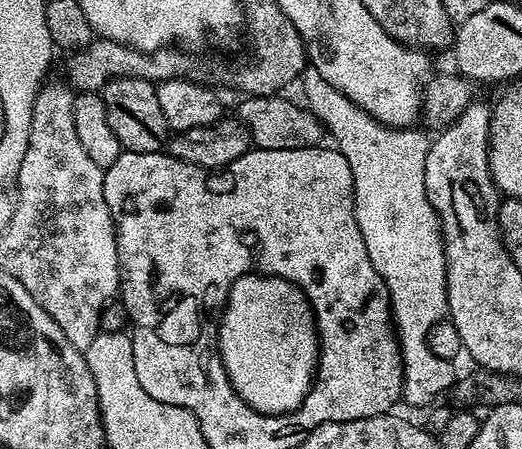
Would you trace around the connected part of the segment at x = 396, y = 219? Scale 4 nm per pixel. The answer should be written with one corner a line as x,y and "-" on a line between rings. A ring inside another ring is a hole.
307,64
302,69
301,86
302,94
306,97
305,105
322,121
329,137
330,134
334,137
333,145
342,153
344,160
348,160
348,168
354,177
354,219
376,272
386,279
386,287
390,289
394,329
398,335
398,345
402,348
402,398
414,406
429,407
437,394
445,395
456,381
454,366
436,356
428,340
430,330
448,314
446,249
442,243
442,226
424,188
424,160
428,156
431,139
425,138
418,128
395,128
377,122
368,116
368,112
364,112
364,108
348,100
344,92
332,88
332,84
328,84
328,80
324,80
312,65

